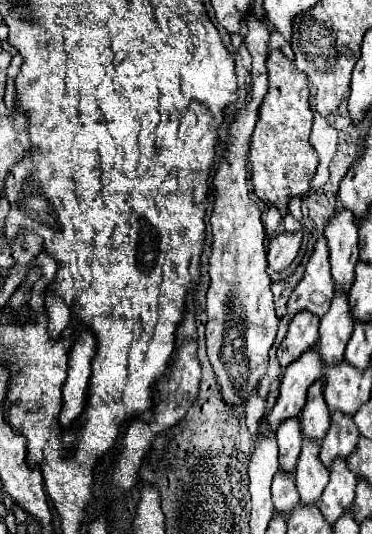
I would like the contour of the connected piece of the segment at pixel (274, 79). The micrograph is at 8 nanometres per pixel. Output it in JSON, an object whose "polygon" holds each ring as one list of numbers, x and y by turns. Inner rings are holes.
{"polygon":[[269,50,267,74,269,92,259,108,259,120,247,152,247,166,251,170,255,194,269,206,279,208,279,212,285,216,289,196,305,196,309,192,309,182,319,160,309,144,313,114,309,108,309,88,305,82,307,74,299,72,281,50]]}

